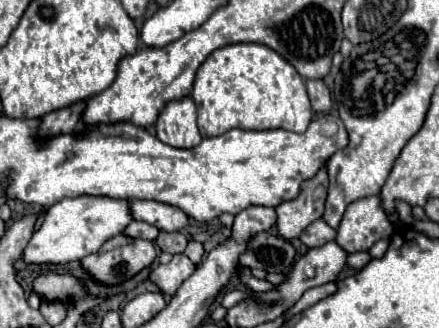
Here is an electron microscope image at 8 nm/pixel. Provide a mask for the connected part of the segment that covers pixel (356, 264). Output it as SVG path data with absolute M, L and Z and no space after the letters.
M358 251L358 253L350 253L350 255L348 255L346 265L348 265L350 269L360 269L360 267L364 267L368 261L370 261L370 255L368 255L366 251Z

